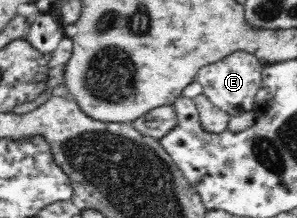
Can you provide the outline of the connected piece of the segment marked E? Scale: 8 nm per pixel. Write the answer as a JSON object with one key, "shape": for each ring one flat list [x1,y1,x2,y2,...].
{"shape":[[238,49,238,51,222,57,220,61,200,69,195,81,202,85,203,94,218,109,236,117,253,111,257,101,258,90,262,85,262,72,265,66,266,64,254,54]]}

